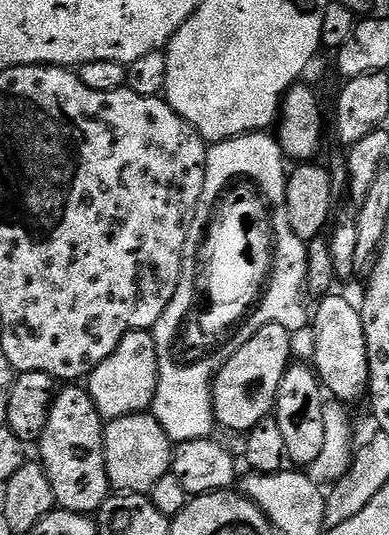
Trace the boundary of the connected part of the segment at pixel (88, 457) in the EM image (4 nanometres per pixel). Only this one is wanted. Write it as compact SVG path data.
M67 385L54 397L37 448L57 505L69 513L94 514L111 495L106 457L103 455L104 426L104 418L99 415L86 388Z

